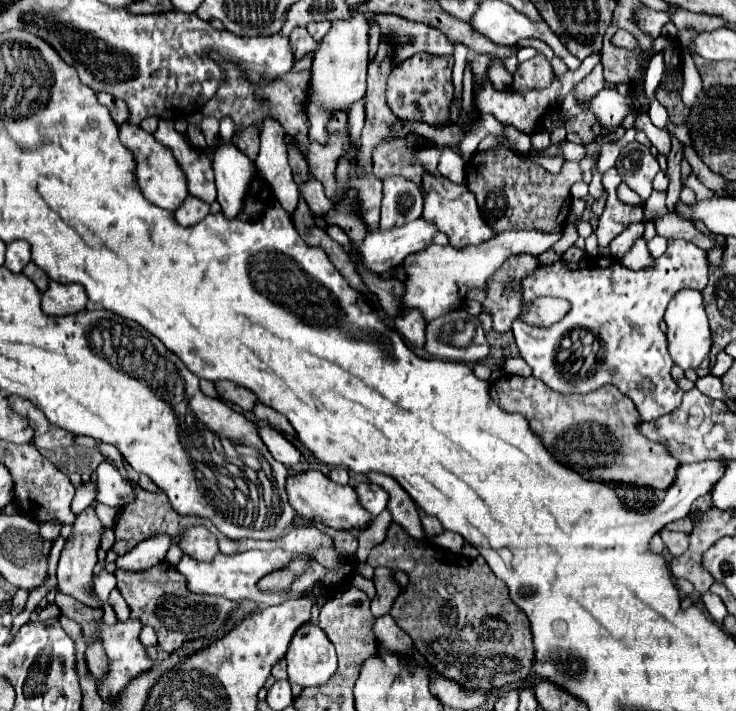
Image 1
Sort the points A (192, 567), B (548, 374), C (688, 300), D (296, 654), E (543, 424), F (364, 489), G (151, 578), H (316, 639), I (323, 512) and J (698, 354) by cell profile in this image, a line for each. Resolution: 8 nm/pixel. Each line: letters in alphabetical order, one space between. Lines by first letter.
A
B
C J
D H
E
F
G
I

